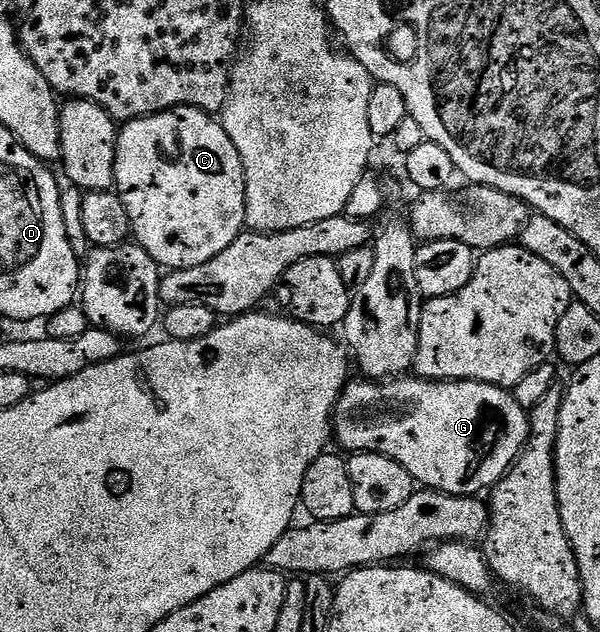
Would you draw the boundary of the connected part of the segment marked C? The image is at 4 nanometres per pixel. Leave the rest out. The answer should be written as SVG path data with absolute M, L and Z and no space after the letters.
M177 105L174 109L165 109L162 113L150 113L146 117L137 117L134 121L125 122L118 129L118 145L114 149L116 167L114 168L114 189L124 203L124 211L128 211L130 231L133 240L142 246L148 255L163 270L187 269L200 267L200 263L208 263L208 259L216 259L220 251L229 247L246 229L246 180L244 179L244 163L240 159L240 151L228 139L221 120L191 105Z

